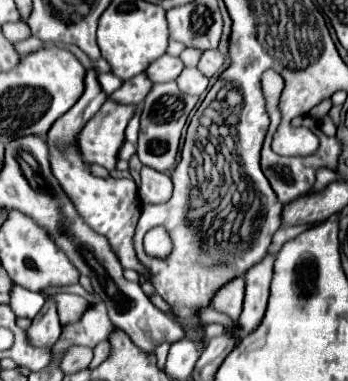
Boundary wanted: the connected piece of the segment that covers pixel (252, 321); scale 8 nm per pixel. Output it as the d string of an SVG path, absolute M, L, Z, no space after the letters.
M266 254L262 262L252 266L244 280L246 280L246 298L244 298L244 310L240 316L240 326L244 334L250 334L258 322L262 322L264 310L268 306L270 296L270 282L272 282L272 266L274 266L274 254Z

